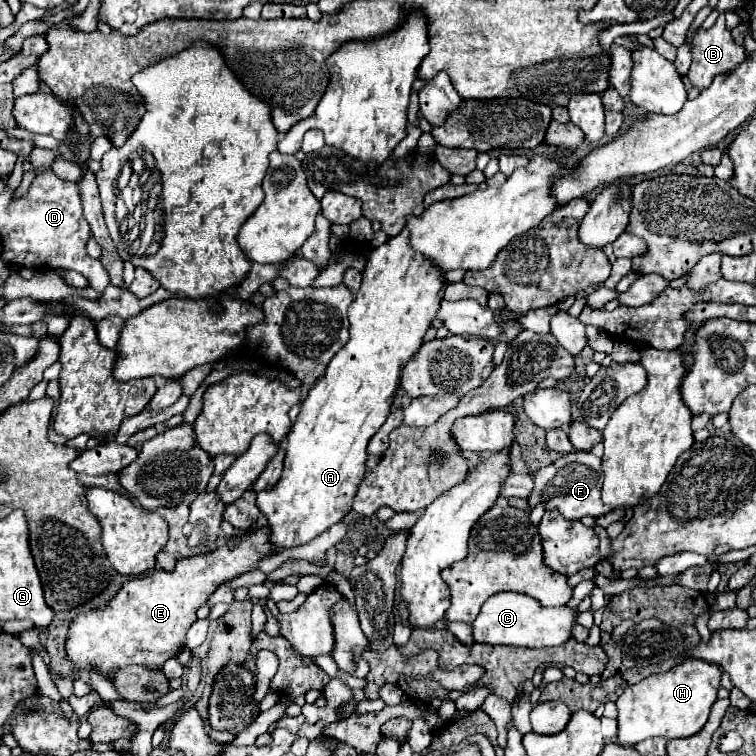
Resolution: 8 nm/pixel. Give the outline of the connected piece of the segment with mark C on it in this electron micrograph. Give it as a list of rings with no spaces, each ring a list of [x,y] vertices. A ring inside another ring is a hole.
[[[497,593],[483,603],[481,613],[473,621],[473,639],[477,643],[487,643],[487,645],[523,645],[523,647],[537,647],[537,649],[555,647],[555,645],[563,645],[565,641],[569,641],[573,637],[573,627],[577,625],[577,615],[579,615],[579,611],[571,609],[567,605],[553,609],[553,607],[539,605],[539,601],[529,595]]]

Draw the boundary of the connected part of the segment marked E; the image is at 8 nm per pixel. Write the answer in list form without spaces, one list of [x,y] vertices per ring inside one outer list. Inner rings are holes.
[[[263,527],[263,529],[257,529],[253,533],[247,533],[245,537],[231,539],[227,545],[217,547],[215,551],[211,551],[207,555],[197,555],[197,557],[191,557],[191,559],[179,559],[177,569],[173,573],[155,571],[151,575],[125,581],[123,587],[117,591],[117,595],[105,607],[91,609],[87,613],[79,613],[71,621],[67,641],[65,641],[67,659],[73,663],[77,673],[95,671],[105,679],[113,677],[115,671],[129,667],[129,665],[145,665],[145,667],[161,669],[167,659],[175,657],[179,653],[179,649],[183,649],[185,631],[195,621],[195,611],[207,601],[207,597],[221,583],[227,583],[227,581],[255,569],[257,561],[265,555],[269,555],[269,537],[265,537],[265,527]]]

